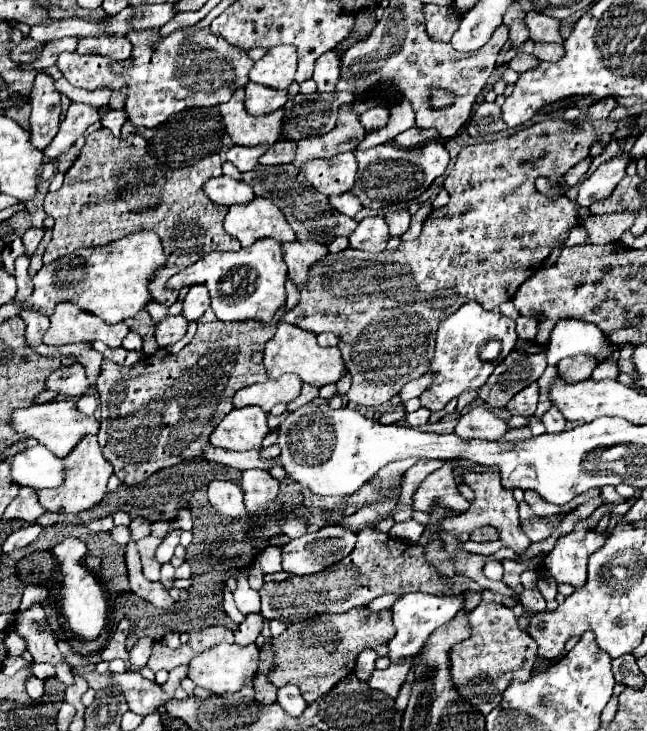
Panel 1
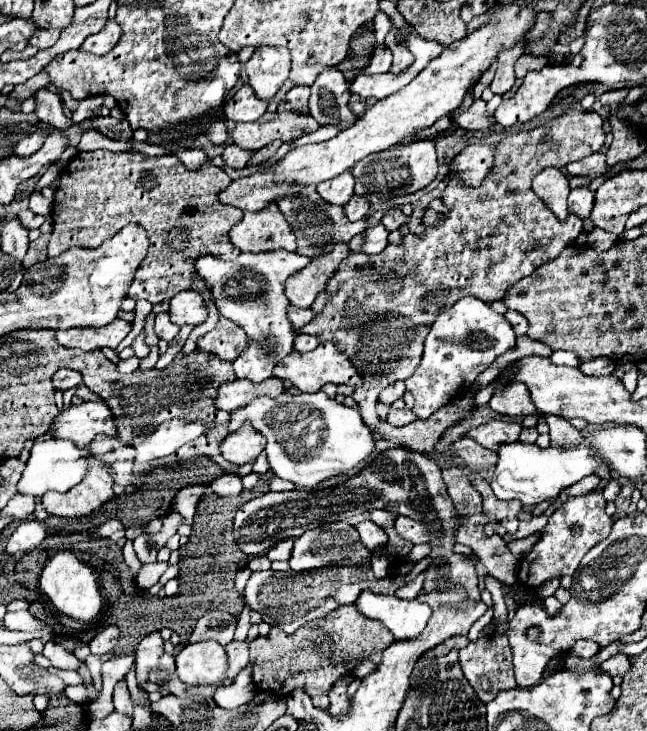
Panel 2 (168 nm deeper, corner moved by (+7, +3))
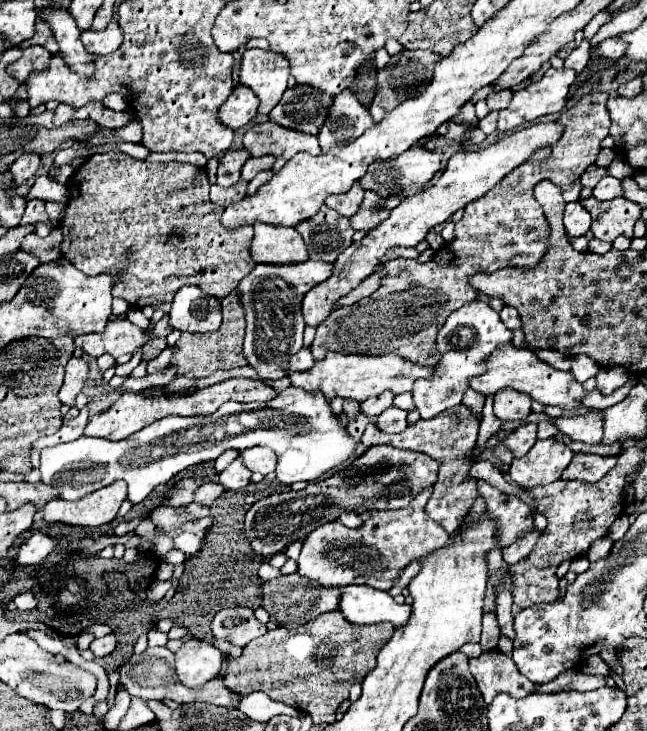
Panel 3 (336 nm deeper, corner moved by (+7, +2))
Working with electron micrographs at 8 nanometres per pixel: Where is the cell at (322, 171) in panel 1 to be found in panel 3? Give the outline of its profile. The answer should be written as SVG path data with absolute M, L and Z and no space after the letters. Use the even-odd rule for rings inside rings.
M356 182L348 192L344 192L344 194L330 194L328 198L326 198L326 206L330 206L330 208L334 208L336 212L340 212L342 216L352 216L352 214L356 214L356 210L358 210L358 206L360 206L360 202L362 202L362 194L364 194L364 190L362 190L362 186Z

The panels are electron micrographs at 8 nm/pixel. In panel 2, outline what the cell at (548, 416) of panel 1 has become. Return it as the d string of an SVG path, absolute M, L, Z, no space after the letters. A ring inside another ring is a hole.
M544 415L544 417L550 427L552 445L580 445L582 433L574 429L566 419L560 419L556 415Z

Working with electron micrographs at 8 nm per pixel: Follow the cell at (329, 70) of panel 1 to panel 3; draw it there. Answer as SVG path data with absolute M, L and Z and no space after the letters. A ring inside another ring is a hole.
M342 90L332 98L328 118L318 132L322 152L328 152L340 142L350 142L358 138L358 134L364 134L368 126L374 126L368 110L356 100L350 90Z

